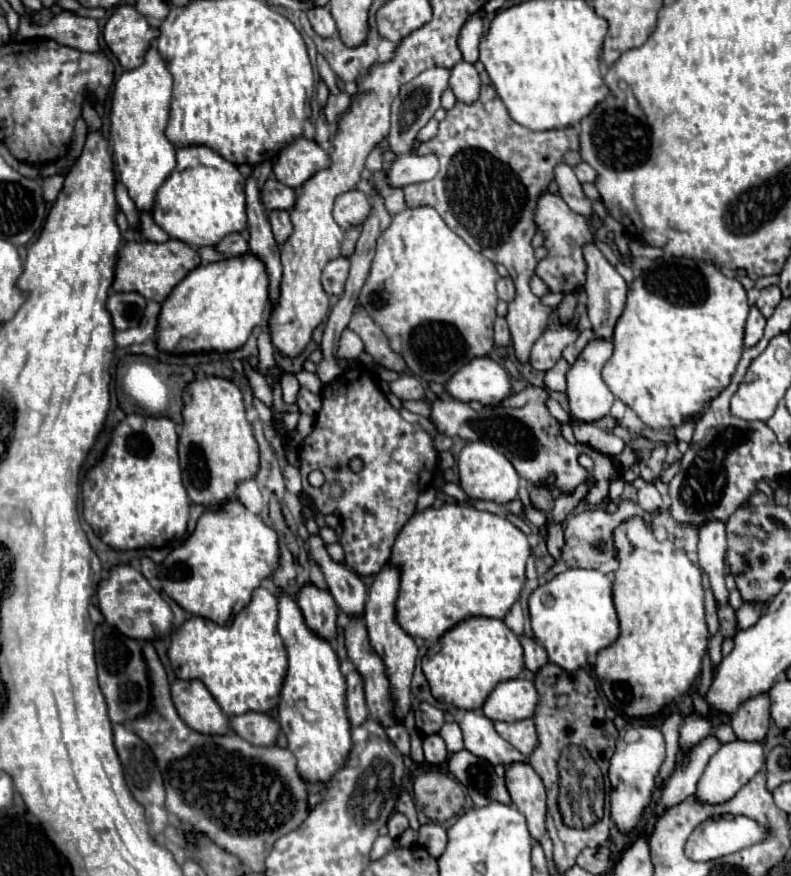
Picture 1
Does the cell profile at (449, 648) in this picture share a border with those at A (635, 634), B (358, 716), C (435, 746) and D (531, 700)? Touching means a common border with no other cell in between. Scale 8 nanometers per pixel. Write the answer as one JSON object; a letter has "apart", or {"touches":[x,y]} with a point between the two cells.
{"A":"apart","B":"apart","C":"apart","D":{"touches":[496,686]}}

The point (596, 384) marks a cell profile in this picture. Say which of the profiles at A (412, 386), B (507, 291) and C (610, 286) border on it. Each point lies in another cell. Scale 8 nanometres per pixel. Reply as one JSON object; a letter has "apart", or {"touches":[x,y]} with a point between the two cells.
{"A":"apart","B":"apart","C":{"touches":[602,337]}}

